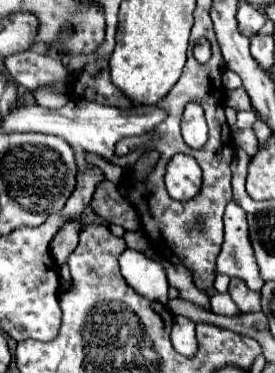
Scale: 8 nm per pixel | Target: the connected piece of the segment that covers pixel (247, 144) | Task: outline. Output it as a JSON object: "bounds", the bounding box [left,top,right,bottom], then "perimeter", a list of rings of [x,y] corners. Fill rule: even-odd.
{"bounds":[236,128,258,156],"perimeter":[[[252,128],[238,132],[238,134],[236,134],[236,144],[240,144],[240,148],[242,148],[246,154],[250,154],[250,156],[254,156],[256,150],[258,150],[258,140],[256,140],[256,134],[254,134]]]}

